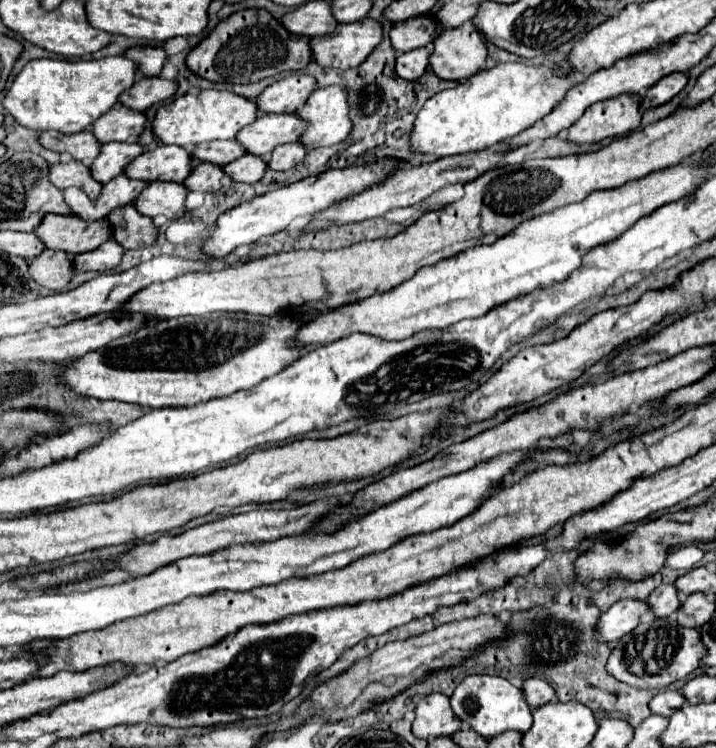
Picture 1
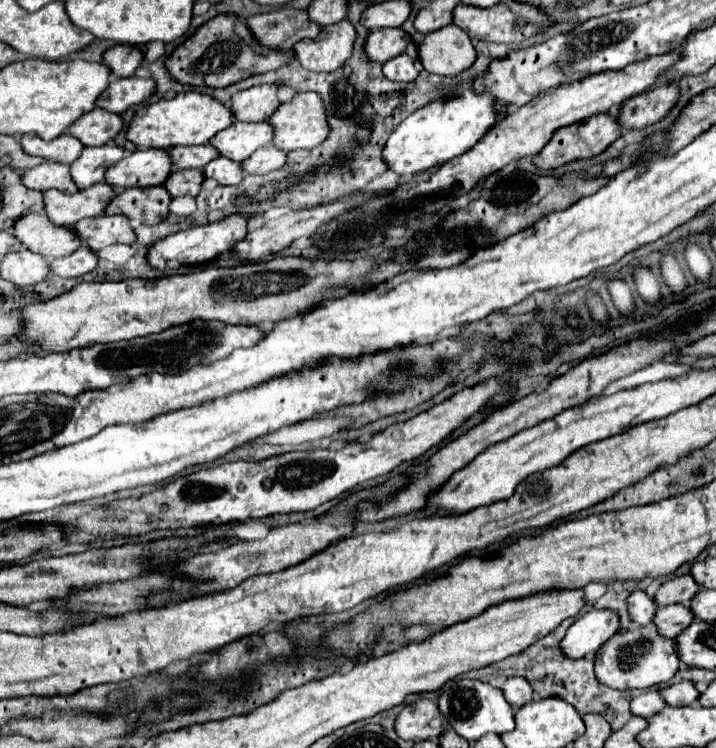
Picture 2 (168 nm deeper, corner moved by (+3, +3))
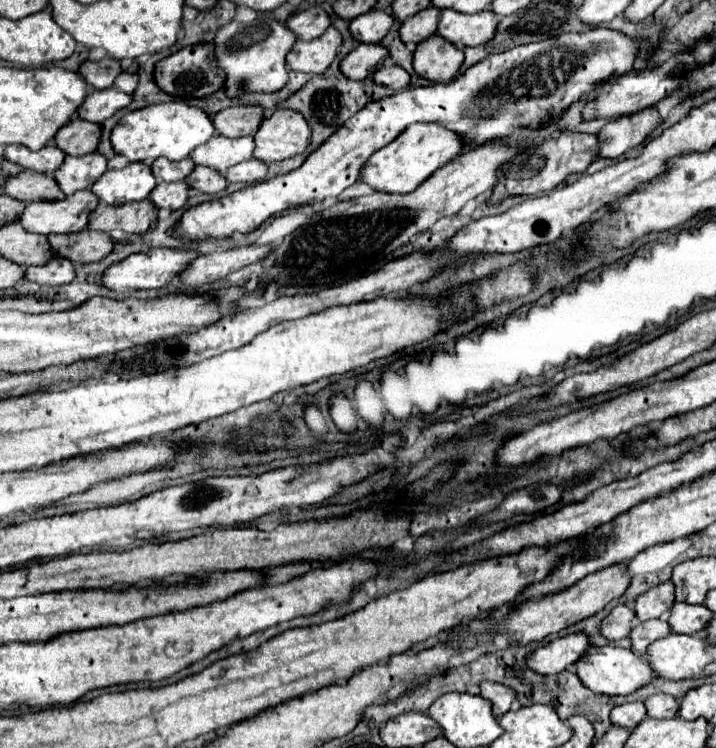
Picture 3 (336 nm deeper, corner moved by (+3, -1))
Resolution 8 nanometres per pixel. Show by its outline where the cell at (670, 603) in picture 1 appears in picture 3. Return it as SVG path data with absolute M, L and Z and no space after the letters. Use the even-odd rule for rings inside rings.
M618 604L602 622L600 622L600 634L608 640L620 640L628 636L628 630L632 630L632 610L624 604Z

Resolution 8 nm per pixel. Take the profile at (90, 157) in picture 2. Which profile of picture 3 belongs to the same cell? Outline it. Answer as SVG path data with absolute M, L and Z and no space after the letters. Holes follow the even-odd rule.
M98 152L80 158L66 156L60 168L54 172L54 180L64 194L74 194L76 190L90 190L92 182L106 172L106 158Z

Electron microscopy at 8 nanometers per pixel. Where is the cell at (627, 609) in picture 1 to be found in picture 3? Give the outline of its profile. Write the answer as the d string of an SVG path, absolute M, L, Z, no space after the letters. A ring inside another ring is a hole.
M568 634L562 638L554 638L546 646L536 648L532 654L526 656L526 666L542 676L560 674L566 670L588 646L588 638L584 634Z

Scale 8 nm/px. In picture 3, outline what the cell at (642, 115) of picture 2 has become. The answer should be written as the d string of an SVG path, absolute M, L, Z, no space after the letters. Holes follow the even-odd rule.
M656 106L642 110L640 114L630 114L628 118L616 118L616 122L608 122L606 126L600 128L598 136L598 158L618 158L622 156L626 150L630 148L638 148L640 144L644 144L644 140L648 138L648 134L662 122Z

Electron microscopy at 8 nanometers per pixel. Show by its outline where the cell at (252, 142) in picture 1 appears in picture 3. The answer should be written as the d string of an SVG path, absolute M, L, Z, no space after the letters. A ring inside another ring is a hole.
M220 134L212 136L208 142L198 146L190 158L196 166L208 166L224 174L230 166L250 160L254 150L252 136L244 138L220 138Z

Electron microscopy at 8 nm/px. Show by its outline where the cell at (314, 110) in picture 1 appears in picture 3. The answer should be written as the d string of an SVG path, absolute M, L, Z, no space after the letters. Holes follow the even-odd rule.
M274 110L268 114L254 134L254 158L260 162L280 162L302 154L308 146L310 128L300 112Z

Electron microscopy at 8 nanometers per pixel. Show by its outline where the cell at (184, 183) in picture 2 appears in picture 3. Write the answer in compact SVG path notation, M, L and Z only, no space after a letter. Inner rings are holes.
M170 182L170 184L158 184L148 200L156 208L166 208L166 210L180 210L186 200L188 200L188 186L186 182Z

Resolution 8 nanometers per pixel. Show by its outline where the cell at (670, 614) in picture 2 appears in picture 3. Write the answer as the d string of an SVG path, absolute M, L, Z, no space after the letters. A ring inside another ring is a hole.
M656 618L656 620L648 620L648 622L638 624L638 626L628 634L628 638L630 638L630 642L632 642L632 650L634 650L636 654L644 654L644 650L646 650L654 640L664 638L664 636L668 636L668 634L672 634L672 630L668 630L668 622Z

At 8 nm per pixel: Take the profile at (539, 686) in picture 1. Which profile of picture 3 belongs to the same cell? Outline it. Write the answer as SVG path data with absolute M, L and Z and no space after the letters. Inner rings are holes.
M480 682L480 696L490 700L492 714L500 718L510 710L510 704L516 700L512 698L512 690L504 690L504 686L496 686L494 682Z

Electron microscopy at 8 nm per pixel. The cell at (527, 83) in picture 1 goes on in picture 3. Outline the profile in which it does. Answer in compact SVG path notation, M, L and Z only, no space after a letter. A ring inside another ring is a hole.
M412 124L408 126L408 130L404 130L404 134L400 134L400 138L376 150L376 154L368 158L368 162L360 170L360 182L368 184L376 192L408 194L418 188L428 176L432 176L438 168L448 164L460 148L462 142L458 142L456 134L450 134L450 130L444 130L438 124Z

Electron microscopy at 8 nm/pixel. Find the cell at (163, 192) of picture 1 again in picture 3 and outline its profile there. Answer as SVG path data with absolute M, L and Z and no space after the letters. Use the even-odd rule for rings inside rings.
M128 202L128 206L104 206L98 204L96 210L88 216L88 230L110 232L114 228L124 230L126 234L144 234L156 222L156 208L144 202Z

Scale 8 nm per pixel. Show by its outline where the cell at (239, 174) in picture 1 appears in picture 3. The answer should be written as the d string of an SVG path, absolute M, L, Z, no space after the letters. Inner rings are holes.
M196 166L194 172L184 180L190 188L194 190L200 190L204 194L216 194L216 192L222 192L228 182L212 168L204 168L204 166Z

